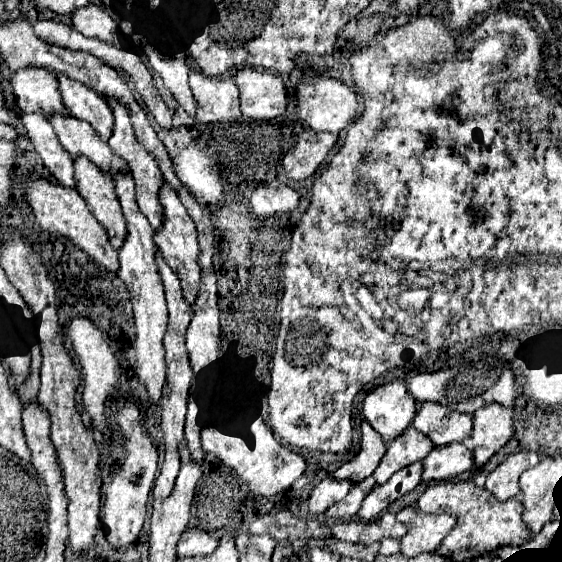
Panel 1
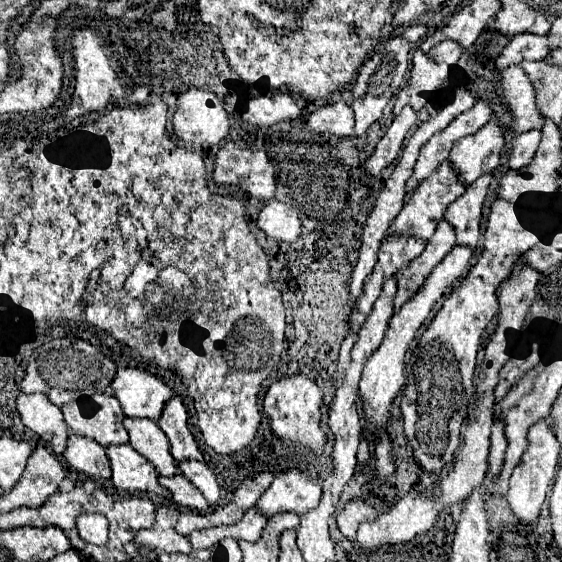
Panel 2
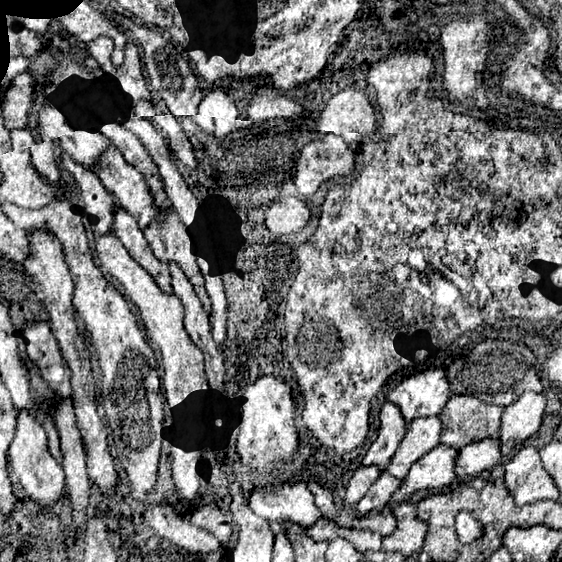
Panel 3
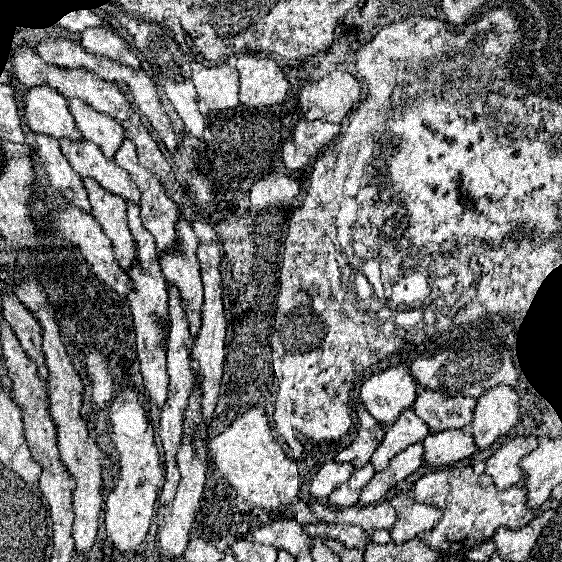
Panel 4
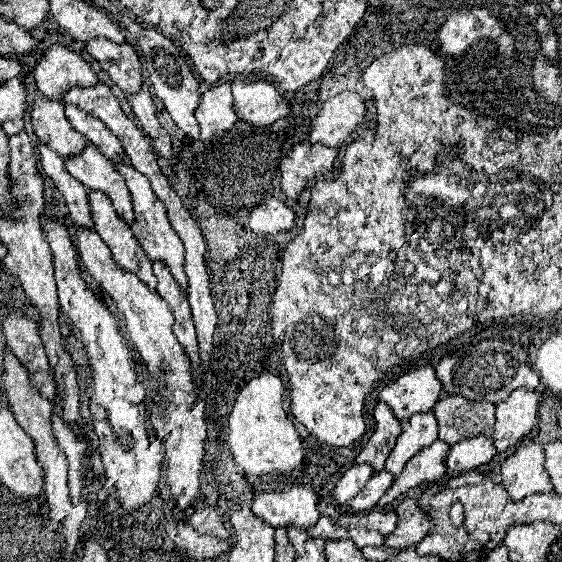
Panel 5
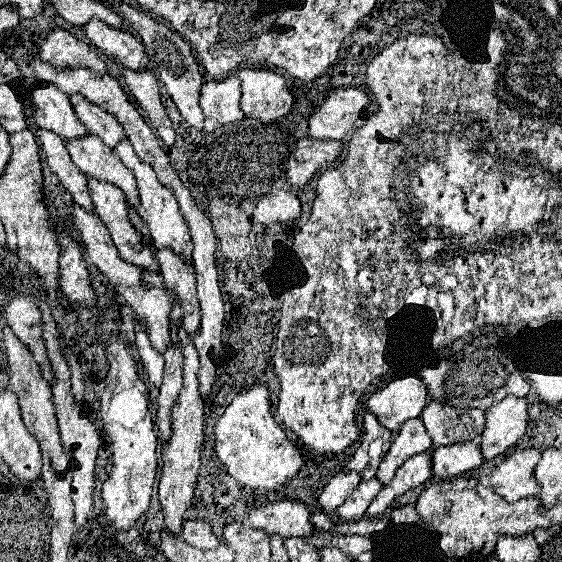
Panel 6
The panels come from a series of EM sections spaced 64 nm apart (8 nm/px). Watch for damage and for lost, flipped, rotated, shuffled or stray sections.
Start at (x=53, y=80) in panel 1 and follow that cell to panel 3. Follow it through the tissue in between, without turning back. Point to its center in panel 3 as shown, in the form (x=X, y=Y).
(x=84, y=145)

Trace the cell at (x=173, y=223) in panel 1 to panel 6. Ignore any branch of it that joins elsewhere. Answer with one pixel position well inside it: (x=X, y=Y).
(x=181, y=280)

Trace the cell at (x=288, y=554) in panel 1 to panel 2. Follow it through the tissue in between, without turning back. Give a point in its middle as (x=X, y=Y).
(x=290, y=560)

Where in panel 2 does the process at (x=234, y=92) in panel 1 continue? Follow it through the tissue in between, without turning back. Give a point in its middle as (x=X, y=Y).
(x=337, y=119)

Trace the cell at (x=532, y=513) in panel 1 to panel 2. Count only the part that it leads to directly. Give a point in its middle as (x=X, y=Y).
(x=4, y=459)

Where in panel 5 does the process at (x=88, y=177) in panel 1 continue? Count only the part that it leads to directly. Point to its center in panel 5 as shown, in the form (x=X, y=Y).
(x=118, y=236)

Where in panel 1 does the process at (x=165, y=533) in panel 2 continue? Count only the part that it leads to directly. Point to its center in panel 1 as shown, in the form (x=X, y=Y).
(x=425, y=532)

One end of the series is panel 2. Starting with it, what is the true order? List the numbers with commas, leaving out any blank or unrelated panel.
2, 3, 5, 6, 4, 1

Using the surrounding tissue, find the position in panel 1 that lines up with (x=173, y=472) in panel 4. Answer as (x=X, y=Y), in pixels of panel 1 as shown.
(x=170, y=459)

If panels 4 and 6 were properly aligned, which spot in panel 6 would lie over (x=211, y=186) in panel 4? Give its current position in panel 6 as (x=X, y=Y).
(x=208, y=173)

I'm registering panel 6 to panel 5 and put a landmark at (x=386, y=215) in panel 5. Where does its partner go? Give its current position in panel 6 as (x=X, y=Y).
(x=393, y=210)

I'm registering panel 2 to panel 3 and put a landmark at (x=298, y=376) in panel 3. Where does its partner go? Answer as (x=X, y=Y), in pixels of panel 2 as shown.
(x=271, y=377)

